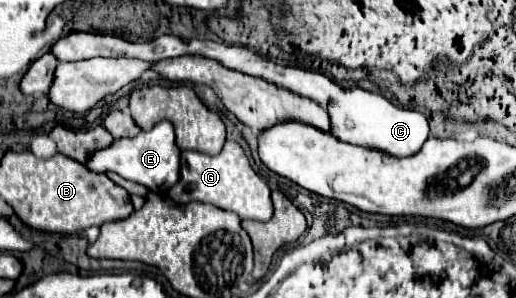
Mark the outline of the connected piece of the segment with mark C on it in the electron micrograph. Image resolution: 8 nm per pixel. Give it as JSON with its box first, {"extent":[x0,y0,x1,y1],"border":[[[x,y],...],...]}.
{"extent":[327,86,429,156],"border":[[[359,86],[343,90],[339,100],[329,100],[327,112],[331,116],[331,134],[337,140],[377,148],[389,152],[391,156],[411,156],[419,152],[429,136],[429,124],[423,112],[399,108],[385,96],[363,90]]]}

